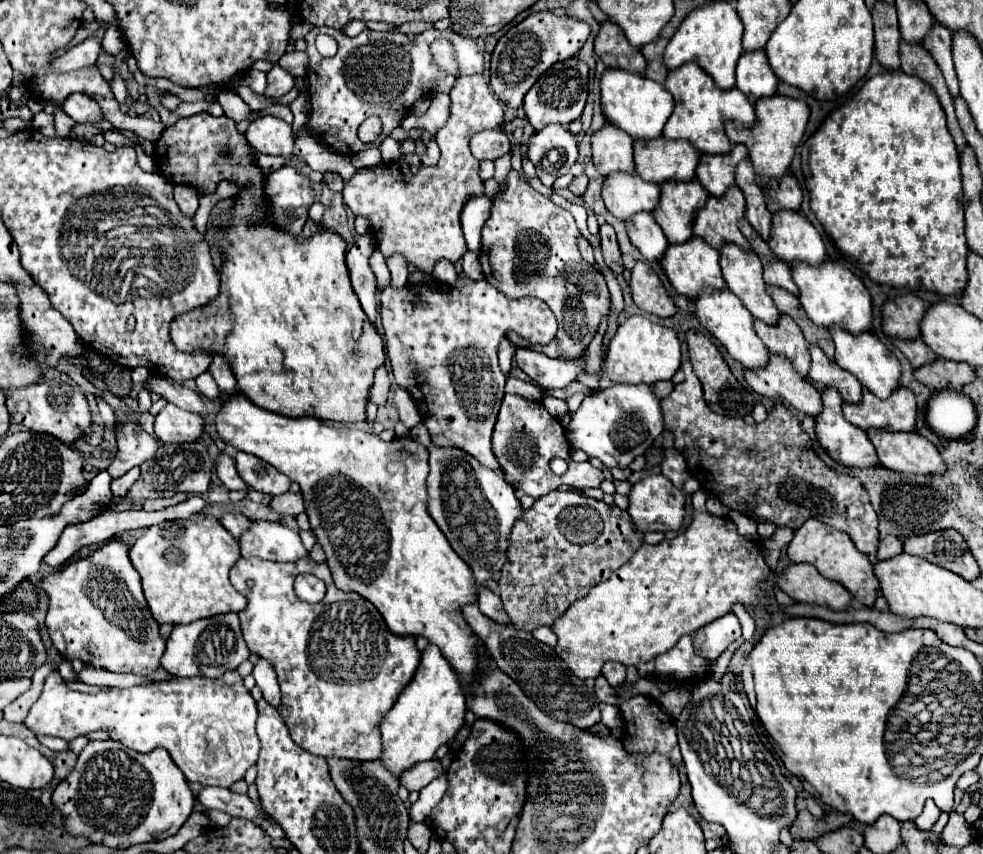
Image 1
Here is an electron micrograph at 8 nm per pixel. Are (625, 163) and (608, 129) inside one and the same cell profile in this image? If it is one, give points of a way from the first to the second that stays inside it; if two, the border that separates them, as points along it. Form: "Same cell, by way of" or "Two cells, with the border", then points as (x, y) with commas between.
Same cell, by way of (611, 149)

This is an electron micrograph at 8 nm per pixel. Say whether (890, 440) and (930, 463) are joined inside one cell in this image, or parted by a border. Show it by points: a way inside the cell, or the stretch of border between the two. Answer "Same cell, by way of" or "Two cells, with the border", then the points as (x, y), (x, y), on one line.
Same cell, by way of (910, 455)

